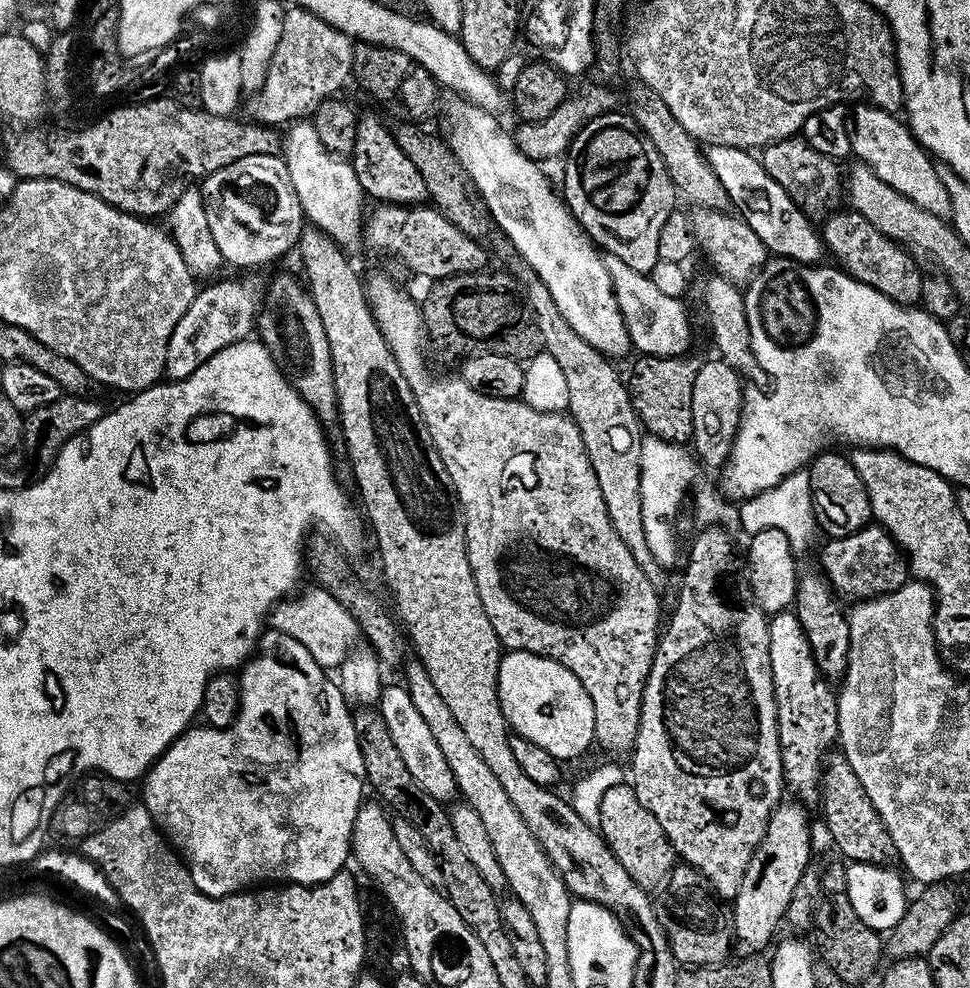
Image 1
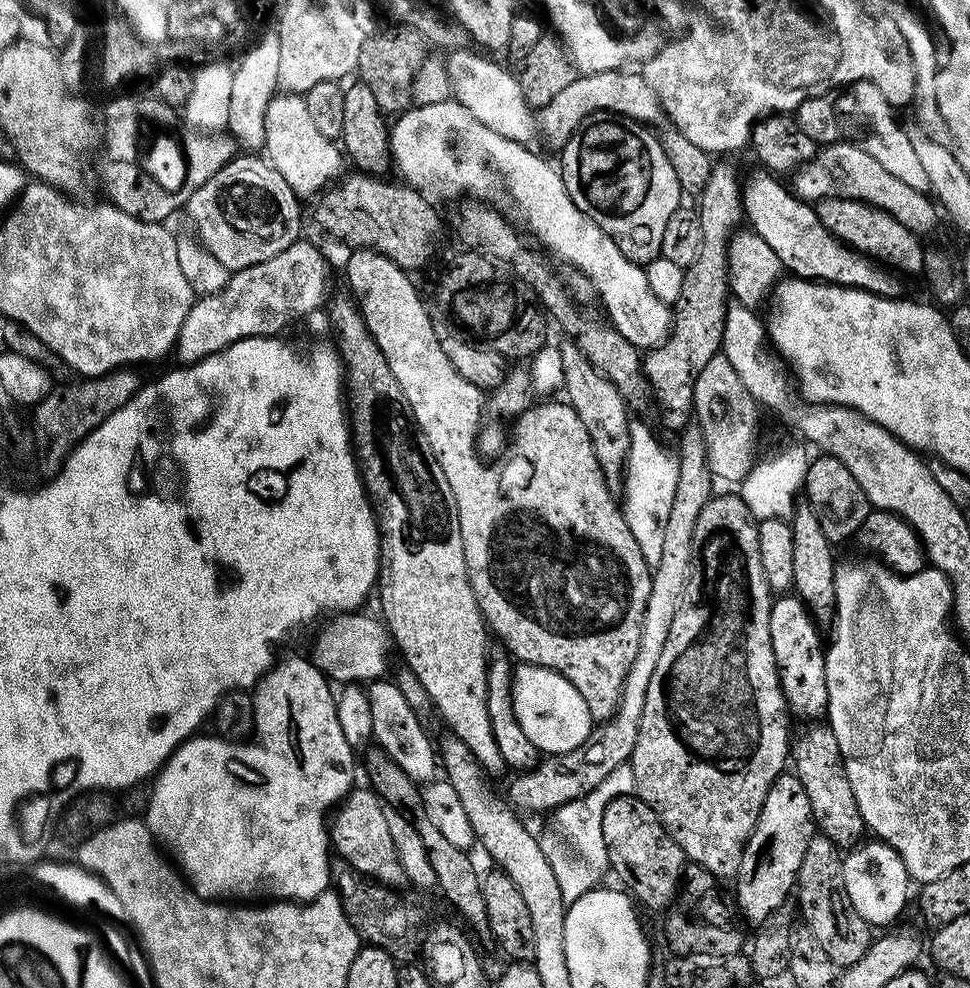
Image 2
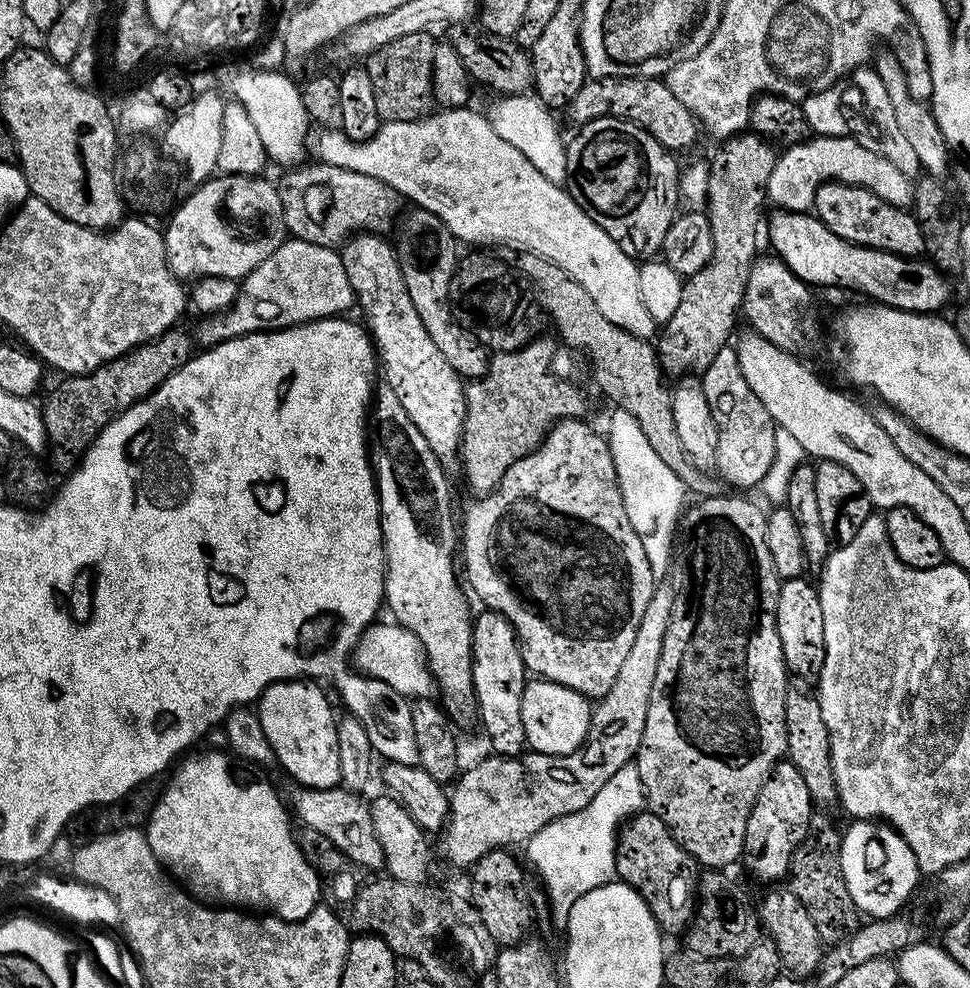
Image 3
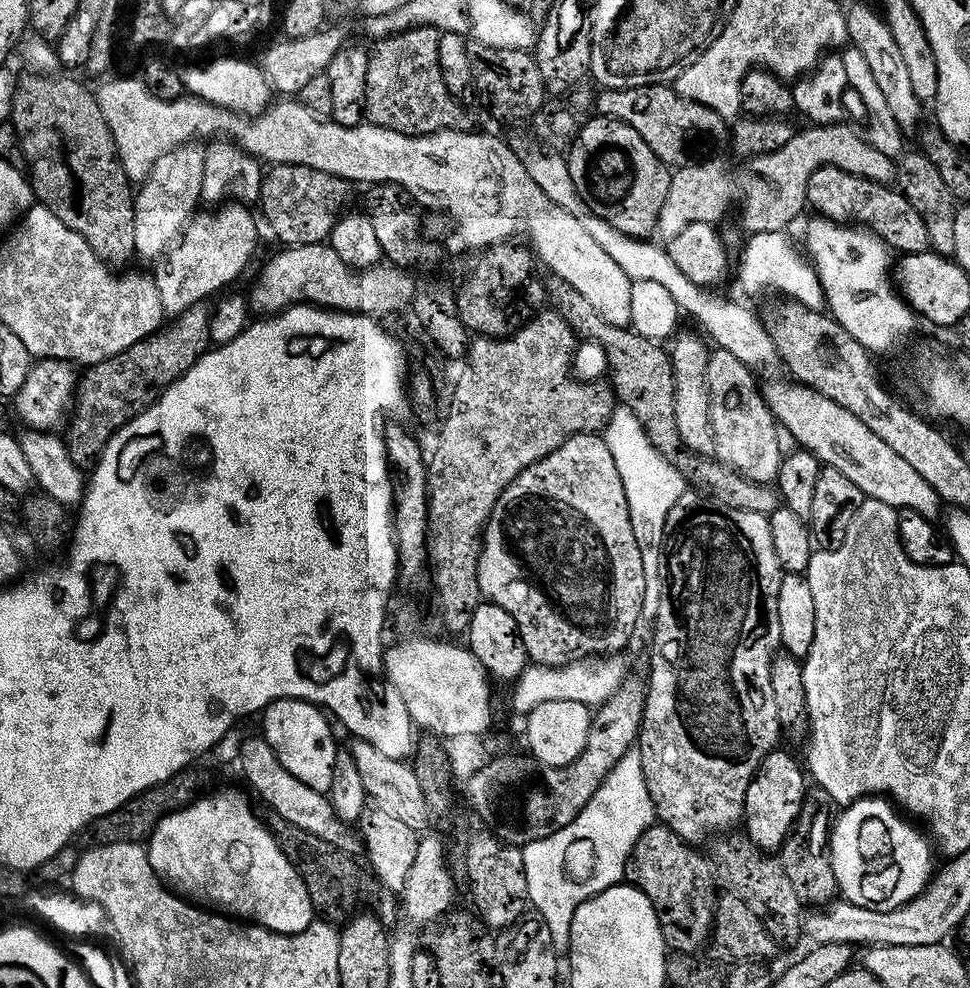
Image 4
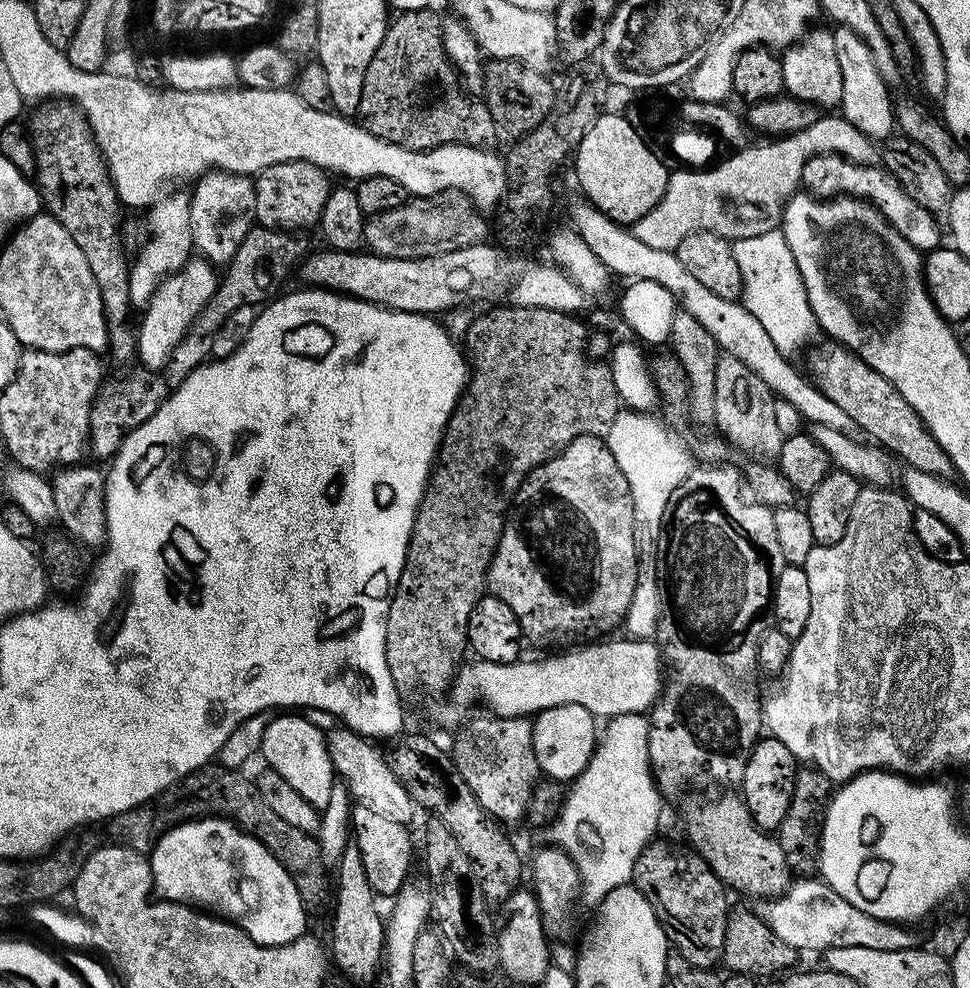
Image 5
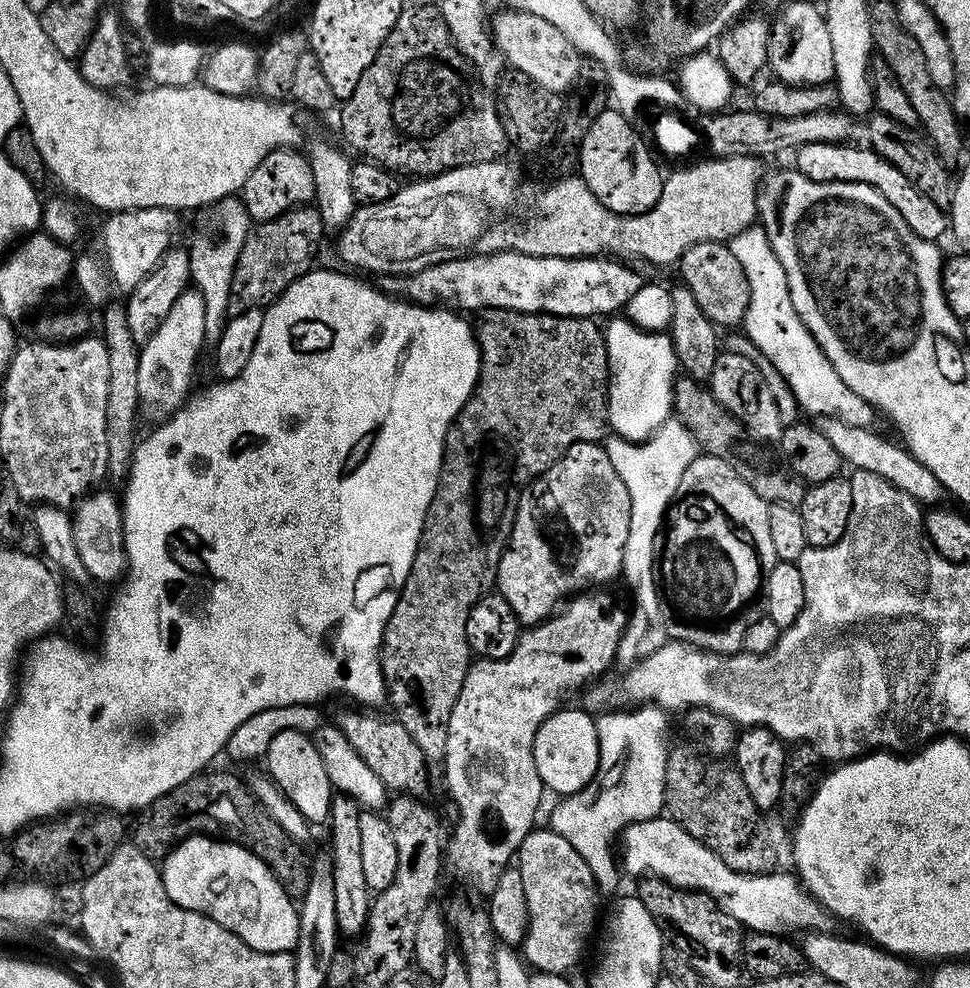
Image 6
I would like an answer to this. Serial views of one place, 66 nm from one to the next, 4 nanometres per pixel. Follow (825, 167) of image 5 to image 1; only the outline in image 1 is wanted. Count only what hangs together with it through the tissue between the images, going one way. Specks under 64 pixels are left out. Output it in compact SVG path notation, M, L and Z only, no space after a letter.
M851 210L831 212L823 217L824 228L822 224L822 239L827 255L832 255L837 260L833 261L848 275L886 294L886 298L890 298L894 303L919 305L924 276L921 265L916 263L914 257L898 242L886 238L882 230L870 226L870 222L862 218L862 214Z

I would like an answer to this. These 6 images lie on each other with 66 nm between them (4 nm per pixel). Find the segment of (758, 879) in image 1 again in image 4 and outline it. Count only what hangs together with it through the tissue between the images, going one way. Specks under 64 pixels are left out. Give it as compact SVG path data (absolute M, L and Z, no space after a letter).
M775 748L763 759L747 787L744 799L742 824L744 834L756 848L761 851L776 852L782 847L785 839L793 831L794 823L808 789L808 780L803 765L783 748Z

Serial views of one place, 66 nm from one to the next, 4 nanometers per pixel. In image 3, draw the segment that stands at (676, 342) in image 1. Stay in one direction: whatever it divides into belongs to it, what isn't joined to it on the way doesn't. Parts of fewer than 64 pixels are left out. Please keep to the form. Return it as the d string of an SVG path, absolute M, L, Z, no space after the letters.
M471 107L467 108L446 108L443 110L433 111L427 116L422 116L418 120L390 120L381 123L379 130L370 137L369 140L352 140L342 130L324 130L319 134L316 140L316 152L319 163L329 164L334 167L341 167L343 170L356 171L358 174L366 174L371 178L380 179L386 186L392 187L399 192L405 201L410 202L418 208L425 208L430 214L434 214L445 224L450 230L450 234L455 236L461 245L472 244L468 246L484 246L480 244L509 244L510 247L516 248L520 252L533 252L542 258L546 258L550 262L554 262L554 266L562 266L562 270L566 270L566 274L570 274L570 278L574 278L574 282L578 282L582 286L582 290L586 290L586 294L590 294L590 298L594 298L594 306L598 306L598 310L602 310L602 315L609 321L614 322L614 326L622 326L622 330L626 330L630 334L634 334L638 338L648 340L655 337L658 332L658 325L654 317L650 314L650 310L646 310L646 305L642 303L642 294L638 290L638 274L640 269L637 261L633 257L627 256L618 246L618 242L614 242L614 238L610 238L610 234L606 234L606 230L602 230L602 226L594 223L588 215L578 206L578 202L574 202L574 198L569 196L567 191L561 185L555 184L549 178L543 176L526 160L522 153L500 138L494 132L494 127L488 120L487 115L472 112Z

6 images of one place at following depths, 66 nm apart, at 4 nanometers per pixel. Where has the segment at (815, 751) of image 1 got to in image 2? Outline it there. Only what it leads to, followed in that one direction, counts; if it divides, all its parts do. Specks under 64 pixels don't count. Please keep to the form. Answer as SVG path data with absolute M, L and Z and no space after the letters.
M780 594L772 601L770 610L770 642L774 646L774 662L776 669L780 672L780 685L784 691L784 699L793 717L805 716L806 721L816 722L828 711L828 683L826 682L826 662L824 653L826 651L825 641L820 641L821 629L808 611L808 605L800 601L795 594Z

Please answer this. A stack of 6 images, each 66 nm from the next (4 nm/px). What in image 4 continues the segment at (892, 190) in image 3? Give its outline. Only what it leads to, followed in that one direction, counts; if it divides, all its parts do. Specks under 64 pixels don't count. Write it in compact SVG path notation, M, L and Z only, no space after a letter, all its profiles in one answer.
M841 122L836 124L826 124L820 125L817 124L815 126L806 126L808 128L804 128L801 130L793 131L792 137L790 138L790 142L786 142L786 146L782 146L778 150L774 150L773 152L767 153L762 156L754 156L751 157L747 161L748 164L748 177L744 180L744 228L745 233L755 234L758 232L784 232L787 229L787 224L791 222L792 219L795 218L796 215L799 214L803 208L806 208L808 204L808 199L806 198L806 186L810 182L810 174L814 174L814 170L818 170L822 166L834 166L838 170L846 170L850 174L858 174L862 178L870 178L874 182L878 182L879 184L891 185L893 181L897 179L897 161L893 159L893 157L887 156L886 154L882 154L882 150L878 150L873 146L873 144L868 143L867 139L863 135L860 136L855 132L852 128L847 128L847 123Z

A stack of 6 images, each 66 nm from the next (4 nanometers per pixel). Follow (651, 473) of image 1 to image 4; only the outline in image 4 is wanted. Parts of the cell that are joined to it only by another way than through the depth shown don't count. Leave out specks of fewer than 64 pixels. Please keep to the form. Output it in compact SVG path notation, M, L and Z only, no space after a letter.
M618 406L612 411L608 427L603 429L602 435L610 454L614 454L618 478L622 478L622 490L626 494L630 522L634 538L638 542L638 550L642 554L642 570L646 578L643 615L652 618L658 610L660 595L664 593L666 560L662 549L666 535L666 518L670 514L670 506L674 506L674 502L678 502L680 495L686 491L686 485L680 471L652 445L638 418L634 418L628 408Z

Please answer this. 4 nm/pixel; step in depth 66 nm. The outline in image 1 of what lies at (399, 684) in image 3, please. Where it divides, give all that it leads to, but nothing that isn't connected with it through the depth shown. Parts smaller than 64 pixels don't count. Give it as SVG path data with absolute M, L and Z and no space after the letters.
M317 584L310 586L311 587L304 592L302 590L298 595L279 602L272 611L269 612L266 622L271 631L287 634L290 638L297 638L298 642L302 643L302 646L305 646L306 650L314 655L314 660L318 662L320 666L326 670L334 670L340 667L347 655L351 653L353 649L352 644L356 640L359 641L361 627L356 619L351 616L349 610L340 604L334 596L329 594L326 589Z

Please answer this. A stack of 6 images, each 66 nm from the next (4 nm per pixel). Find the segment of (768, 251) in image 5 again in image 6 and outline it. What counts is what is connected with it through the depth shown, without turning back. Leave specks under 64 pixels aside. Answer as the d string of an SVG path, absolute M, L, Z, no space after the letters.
M753 226L742 230L727 241L727 246L734 258L738 258L742 270L746 270L746 282L750 282L750 306L742 321L743 335L752 340L759 355L769 359L782 374L799 407L816 416L833 416L850 426L872 428L876 424L877 411L873 405L854 394L854 390L850 390L850 386L842 382L842 378L838 378L838 370L834 370L834 366L798 316L788 289L786 270L782 268L778 254L770 246L763 227Z

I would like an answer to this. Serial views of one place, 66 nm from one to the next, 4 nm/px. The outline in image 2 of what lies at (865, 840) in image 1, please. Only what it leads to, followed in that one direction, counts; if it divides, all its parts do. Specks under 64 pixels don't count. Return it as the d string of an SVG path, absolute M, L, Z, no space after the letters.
M820 722L809 725L797 740L795 737L790 752L792 764L796 766L794 773L802 782L810 800L815 827L819 833L842 850L857 847L865 837L866 827L858 810L858 802L854 798L850 780L846 775L844 759L832 728Z

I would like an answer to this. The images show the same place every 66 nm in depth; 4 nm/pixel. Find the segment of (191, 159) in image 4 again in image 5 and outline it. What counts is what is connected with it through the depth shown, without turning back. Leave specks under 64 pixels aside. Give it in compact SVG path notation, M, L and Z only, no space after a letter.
M176 192L173 196L165 195L147 209L148 228L152 233L148 241L140 248L140 253L129 267L129 298L133 305L144 306L160 288L160 283L167 280L174 272L179 272L193 255L192 231L190 230L189 193Z

